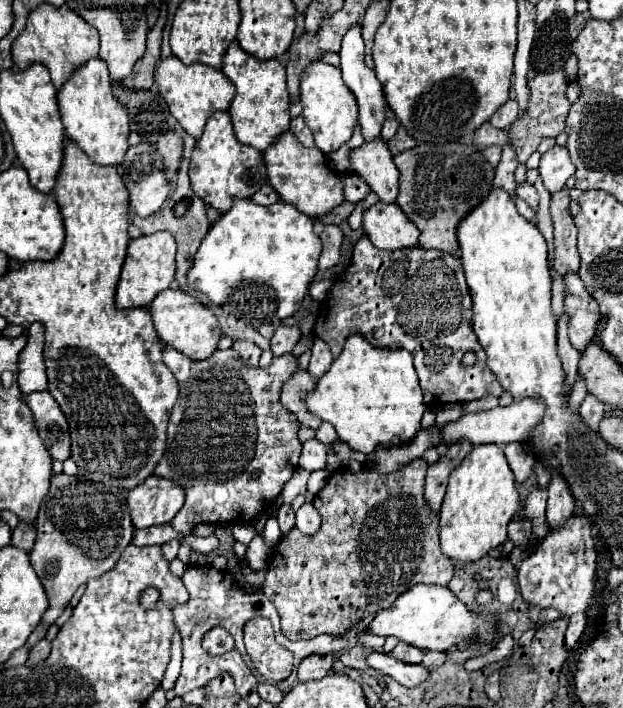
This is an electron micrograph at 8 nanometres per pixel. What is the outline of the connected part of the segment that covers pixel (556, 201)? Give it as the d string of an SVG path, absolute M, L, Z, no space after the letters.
M562 188L560 192L552 194L552 204L550 204L552 222L554 222L554 244L556 244L552 266L558 274L564 274L568 270L578 272L578 264L580 264L580 256L576 250L574 218L568 210L570 200L572 200L570 188Z

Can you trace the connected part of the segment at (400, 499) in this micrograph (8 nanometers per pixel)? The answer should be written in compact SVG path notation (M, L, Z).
M418 458L412 464L408 464L406 468L398 470L398 472L392 472L388 476L380 476L380 474L366 472L366 470L356 472L356 474L352 474L350 470L336 470L336 472L330 474L326 486L314 496L314 502L312 502L316 506L316 510L320 510L320 516L322 516L322 528L320 528L320 532L316 536L305 537L300 530L294 528L284 534L278 546L274 548L272 562L270 562L268 572L266 572L266 582L264 582L264 588L262 590L270 598L270 602L276 606L276 610L280 614L280 620L282 620L282 632L284 632L284 636L288 640L310 640L310 638L320 636L320 634L340 636L346 630L354 628L356 622L360 622L362 618L366 618L370 614L376 614L376 612L388 608L402 592L406 592L408 588L412 588L418 582L424 582L424 584L442 584L442 586L446 586L450 582L450 578L454 576L454 572L452 572L454 564L440 550L440 542L438 542L438 516L434 516L430 512L430 508L426 506L426 500L422 496L426 468L428 468L428 464L422 458Z

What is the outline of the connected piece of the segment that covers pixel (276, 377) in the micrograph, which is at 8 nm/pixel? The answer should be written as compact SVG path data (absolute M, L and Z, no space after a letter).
M164 346L164 364L172 370L180 384L178 400L170 414L166 452L154 476L176 482L186 492L184 508L174 516L172 524L182 534L190 534L194 524L240 524L252 522L258 512L266 512L272 502L282 494L284 484L292 478L298 468L298 456L302 444L296 436L298 420L280 404L280 388L292 376L296 358L282 354L272 360L268 368L252 368L242 362L234 350L216 350L206 360L190 360L178 350Z

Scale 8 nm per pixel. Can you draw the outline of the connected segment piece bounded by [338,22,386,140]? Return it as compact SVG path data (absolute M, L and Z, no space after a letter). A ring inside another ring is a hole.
M352 24L346 32L346 36L342 38L342 50L340 54L340 70L342 70L342 78L346 82L346 86L350 88L350 92L354 94L358 108L360 108L360 126L362 126L362 136L364 140L372 140L376 136L380 136L380 128L384 122L384 112L386 112L386 102L384 102L384 92L382 92L382 84L378 82L374 70L366 68L364 64L364 40L362 40L362 24Z

